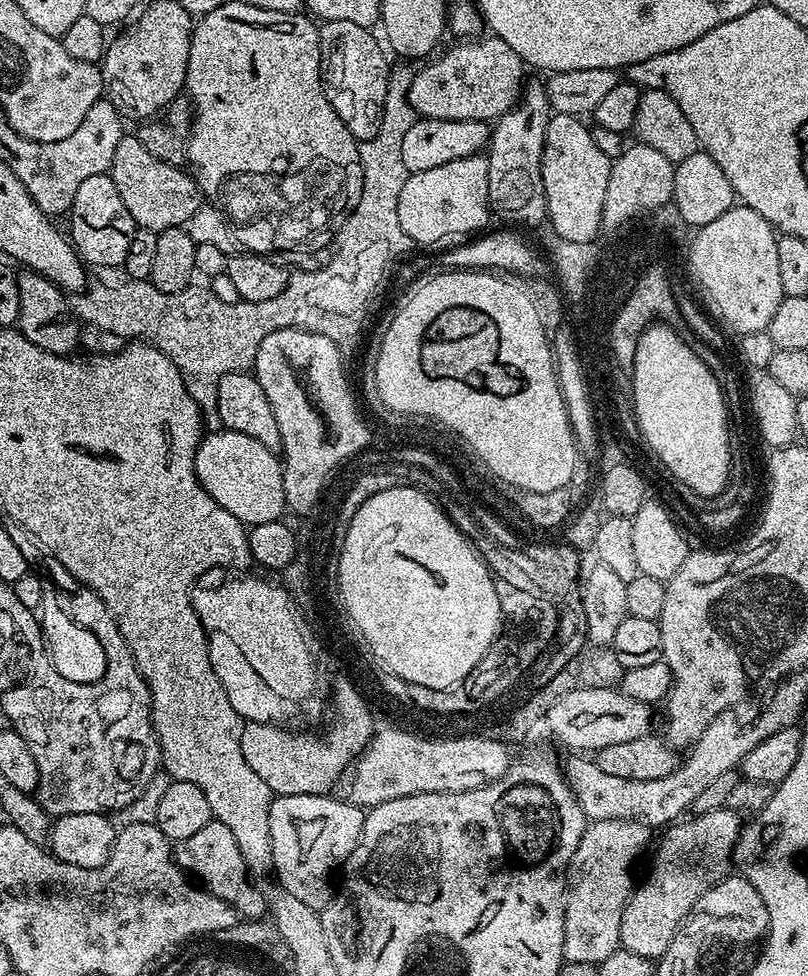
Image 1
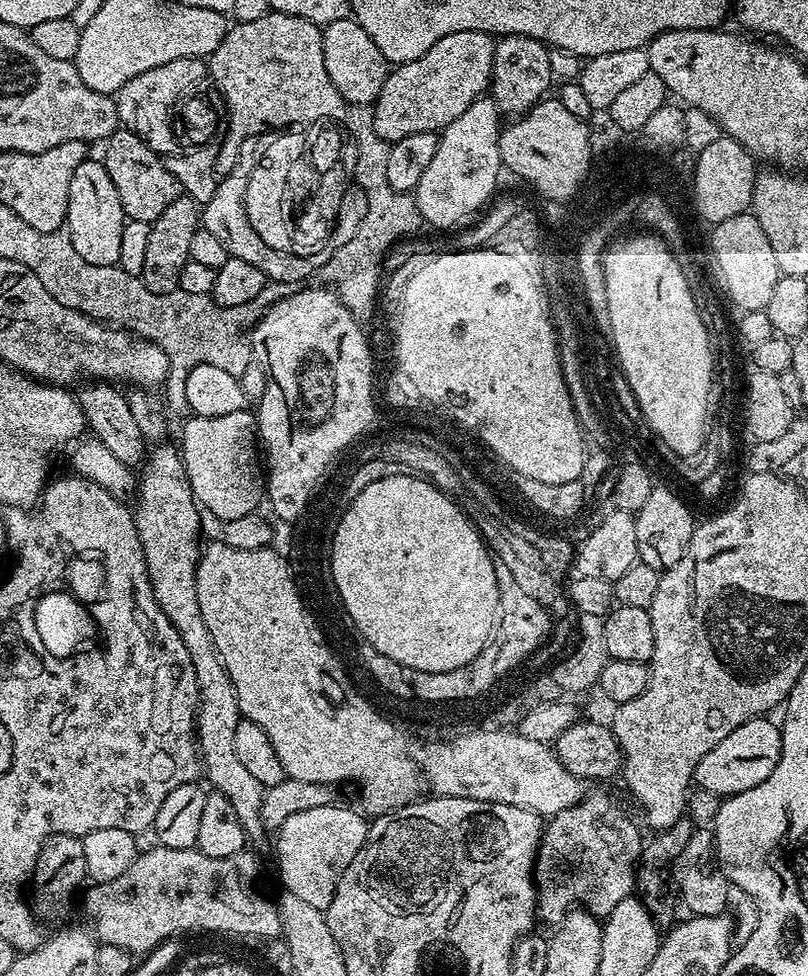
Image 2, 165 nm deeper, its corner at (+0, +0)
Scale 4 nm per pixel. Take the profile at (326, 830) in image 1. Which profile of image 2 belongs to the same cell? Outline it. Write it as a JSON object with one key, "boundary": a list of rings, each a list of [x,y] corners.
{"boundary":[[[338,804],[314,806],[314,810],[302,810],[286,818],[278,829],[277,836],[280,837],[276,840],[276,860],[280,863],[283,891],[294,894],[294,898],[306,902],[306,906],[321,910],[330,906],[346,866],[350,866],[354,854],[362,850],[362,842],[366,842],[368,833],[369,821],[359,811],[339,808]]]}

